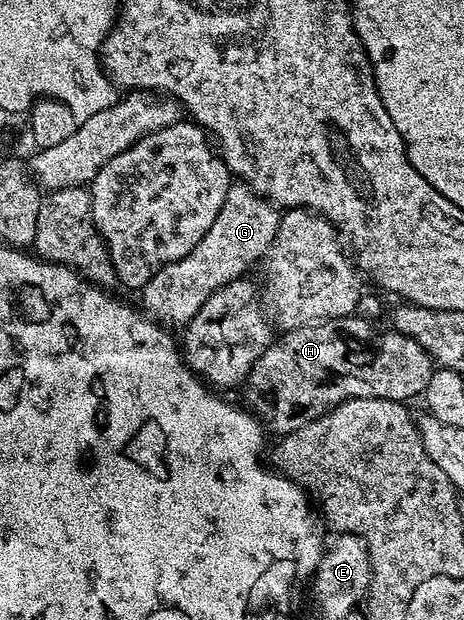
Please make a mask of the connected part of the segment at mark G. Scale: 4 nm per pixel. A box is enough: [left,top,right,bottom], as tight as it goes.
[141,182,279,328]

